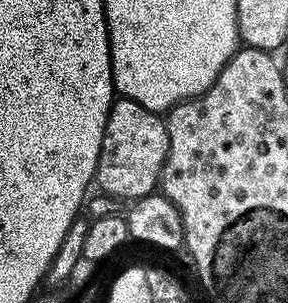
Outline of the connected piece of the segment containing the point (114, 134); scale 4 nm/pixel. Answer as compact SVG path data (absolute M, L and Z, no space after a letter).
M118 97L109 108L103 132L103 144L97 161L95 186L102 195L118 200L146 198L158 189L161 169L167 160L169 137L165 118L160 113L143 108L135 100Z

